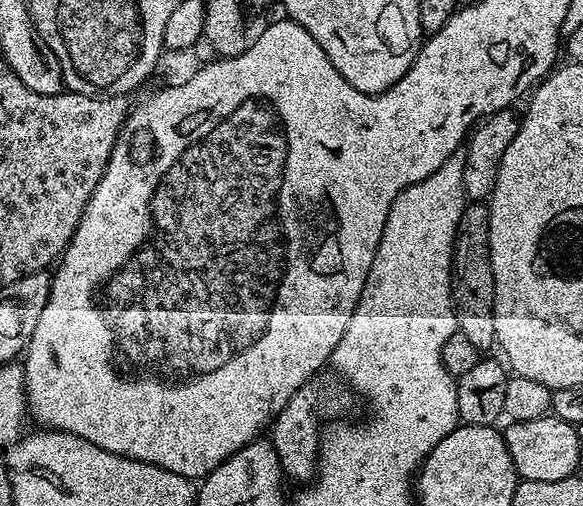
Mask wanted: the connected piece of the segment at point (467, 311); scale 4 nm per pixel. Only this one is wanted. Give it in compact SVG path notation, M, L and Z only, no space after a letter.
M472 200L467 203L456 225L456 240L452 248L452 306L456 310L456 329L466 336L470 344L481 352L488 352L496 346L494 332L494 272L490 256L490 212L483 201Z

